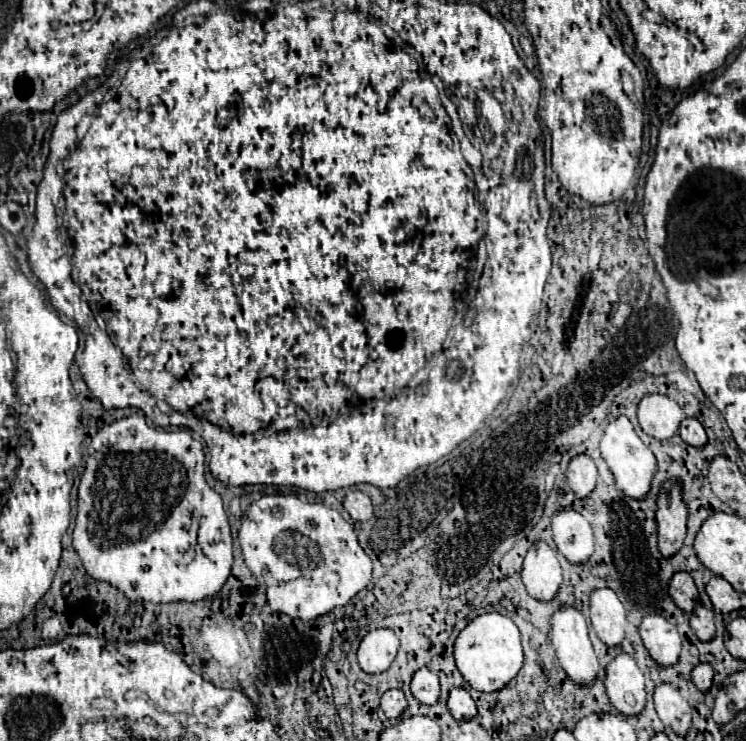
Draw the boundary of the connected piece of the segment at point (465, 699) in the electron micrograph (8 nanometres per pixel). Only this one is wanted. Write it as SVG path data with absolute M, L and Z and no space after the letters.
M465 688L451 690L447 706L449 706L449 712L455 720L471 720L477 714L475 702L473 702L471 694Z

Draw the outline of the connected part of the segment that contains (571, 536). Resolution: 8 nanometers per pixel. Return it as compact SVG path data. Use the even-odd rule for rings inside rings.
M563 508L551 518L557 550L569 562L587 562L593 554L593 532L585 518L573 508Z

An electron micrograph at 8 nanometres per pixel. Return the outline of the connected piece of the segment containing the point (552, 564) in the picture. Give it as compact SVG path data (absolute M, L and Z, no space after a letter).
M535 542L523 560L521 570L527 592L537 600L551 600L561 584L561 566L555 550L547 542Z

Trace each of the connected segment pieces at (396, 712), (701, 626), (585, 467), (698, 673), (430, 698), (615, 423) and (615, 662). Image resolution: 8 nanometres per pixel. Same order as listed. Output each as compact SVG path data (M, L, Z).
M393 688L393 690L387 690L383 696L381 696L381 710L385 712L387 718L399 718L403 714L403 710L407 708L407 700L403 696L401 690Z
M697 604L691 612L691 628L697 634L701 642L707 642L715 636L715 624L713 624L713 612L707 610L703 604Z
M577 454L571 458L567 466L567 482L571 490L577 494L577 498L585 498L593 492L595 478L597 478L597 468L589 456Z
M699 662L699 666L695 666L695 670L691 672L691 678L693 678L693 684L707 692L711 688L711 680L713 680L713 668L705 662Z
M419 668L411 680L411 692L421 704L435 704L439 698L439 678L427 668Z
M619 416L607 424L605 434L601 438L601 454L607 462L607 466L611 468L617 488L621 492L625 492L631 498L643 498L647 494L647 490L651 486L651 478L655 474L655 456L635 434L627 416Z
M621 652L605 668L605 690L611 704L625 716L639 714L645 706L645 678L635 660Z

